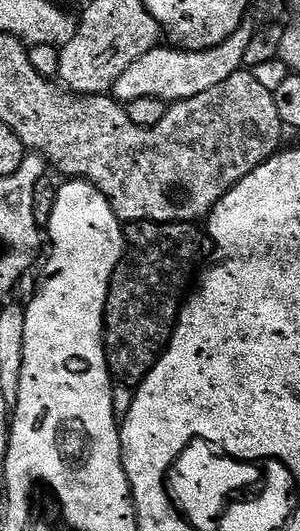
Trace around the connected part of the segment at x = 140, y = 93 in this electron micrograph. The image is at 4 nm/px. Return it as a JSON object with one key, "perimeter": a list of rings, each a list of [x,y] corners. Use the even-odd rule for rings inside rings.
{"perimeter":[[[241,25],[226,37],[226,41],[205,51],[185,51],[176,45],[157,45],[150,49],[150,53],[142,53],[142,57],[138,57],[138,61],[134,61],[134,65],[130,65],[122,77],[118,77],[111,94],[125,105],[143,99],[161,99],[163,103],[171,105],[190,97],[198,97],[198,93],[206,93],[206,89],[222,85],[222,81],[244,67],[246,45],[250,43],[252,32],[251,26]]]}

